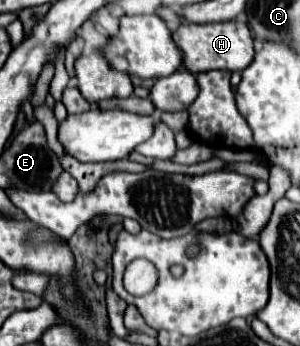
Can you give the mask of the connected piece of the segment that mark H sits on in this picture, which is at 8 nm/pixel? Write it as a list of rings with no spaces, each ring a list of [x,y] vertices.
[[[236,20],[218,22],[218,24],[180,24],[174,30],[174,40],[178,40],[178,48],[182,48],[184,68],[192,74],[208,72],[208,70],[230,70],[240,72],[254,60],[254,38],[246,24]]]

